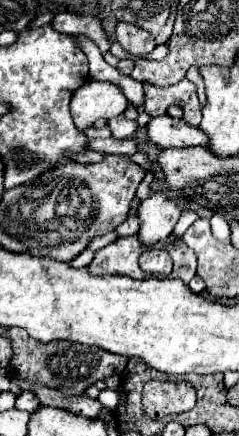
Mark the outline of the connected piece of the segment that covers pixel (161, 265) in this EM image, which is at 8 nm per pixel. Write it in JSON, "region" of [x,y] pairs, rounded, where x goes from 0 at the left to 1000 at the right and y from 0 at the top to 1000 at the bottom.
{"region":[[[611,573],[586,587],[586,615],[628,628],[695,633],[720,619],[720,596],[711,596],[711,587],[695,587],[686,573]]]}

